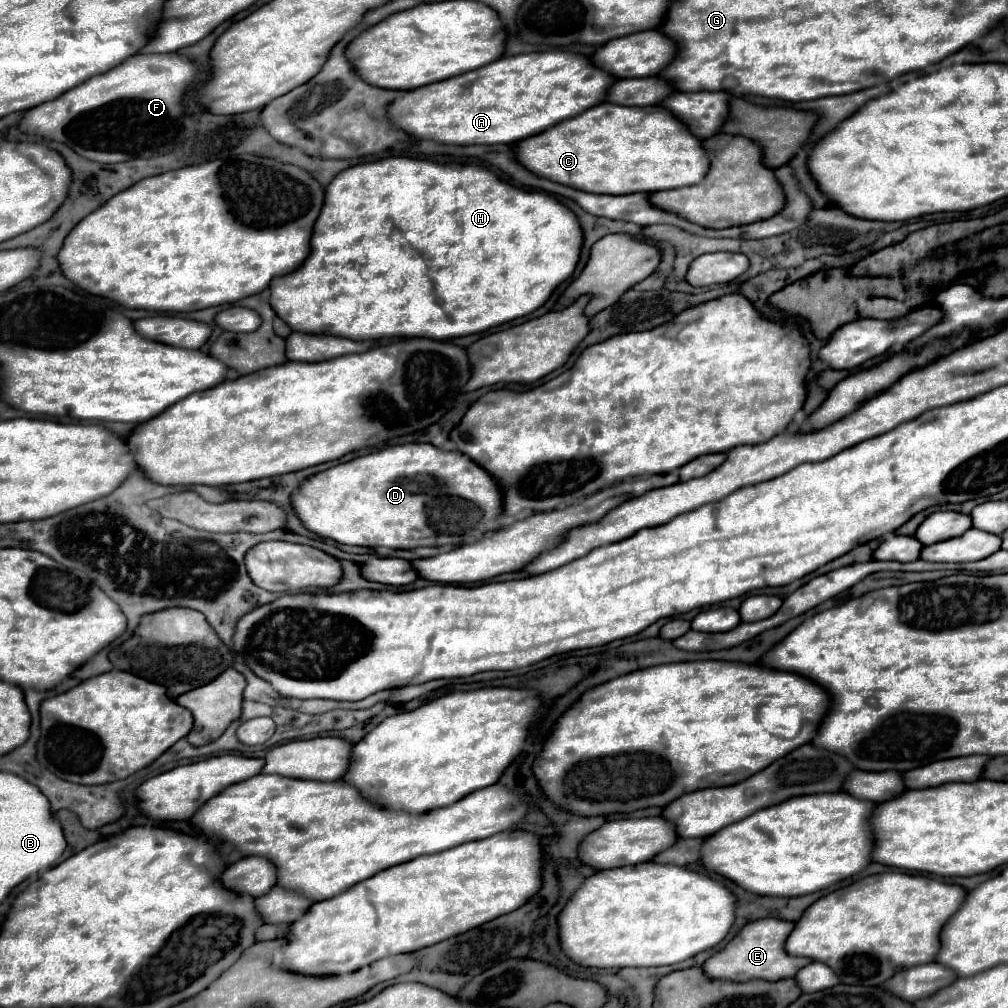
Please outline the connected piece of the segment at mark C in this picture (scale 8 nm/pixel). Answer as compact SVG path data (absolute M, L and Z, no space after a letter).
M600 103L532 139L522 139L512 147L514 157L536 177L578 189L604 195L628 195L628 193L654 193L698 183L708 173L708 155L700 147L700 139L692 139L668 111L662 107L620 107L612 103Z

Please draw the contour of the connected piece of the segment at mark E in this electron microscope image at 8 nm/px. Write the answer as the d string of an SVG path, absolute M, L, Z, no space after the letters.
M758 919L744 925L734 939L710 959L704 961L702 971L708 979L728 979L728 981L750 981L750 979L788 979L794 977L804 965L810 963L806 957L792 957L784 951L784 941L794 929L794 923L782 919Z

